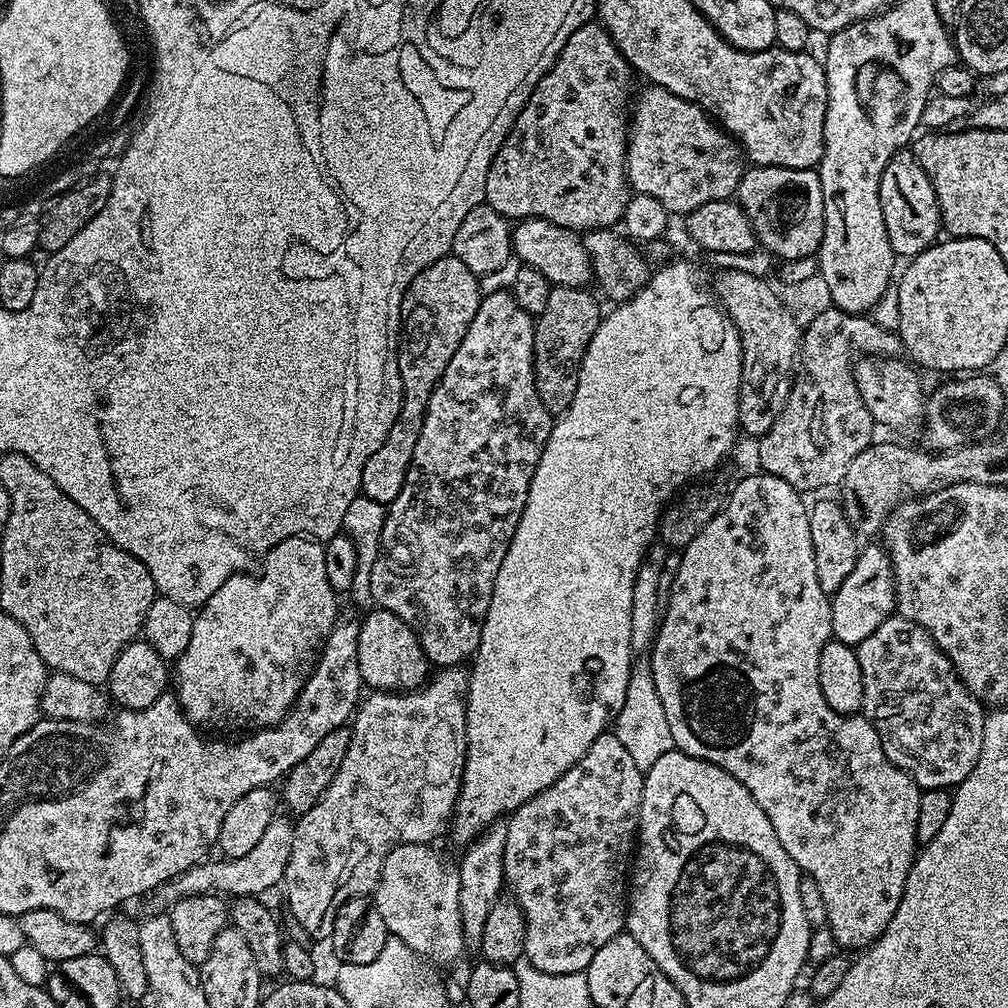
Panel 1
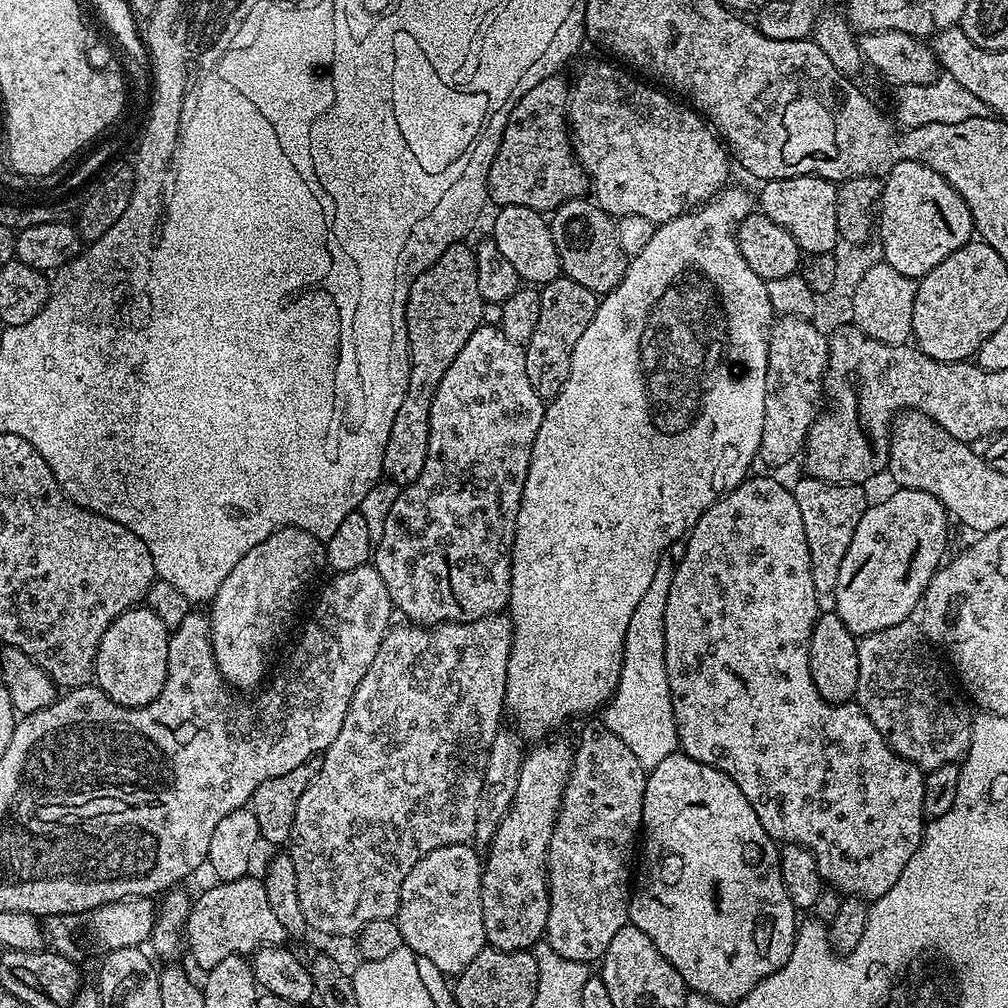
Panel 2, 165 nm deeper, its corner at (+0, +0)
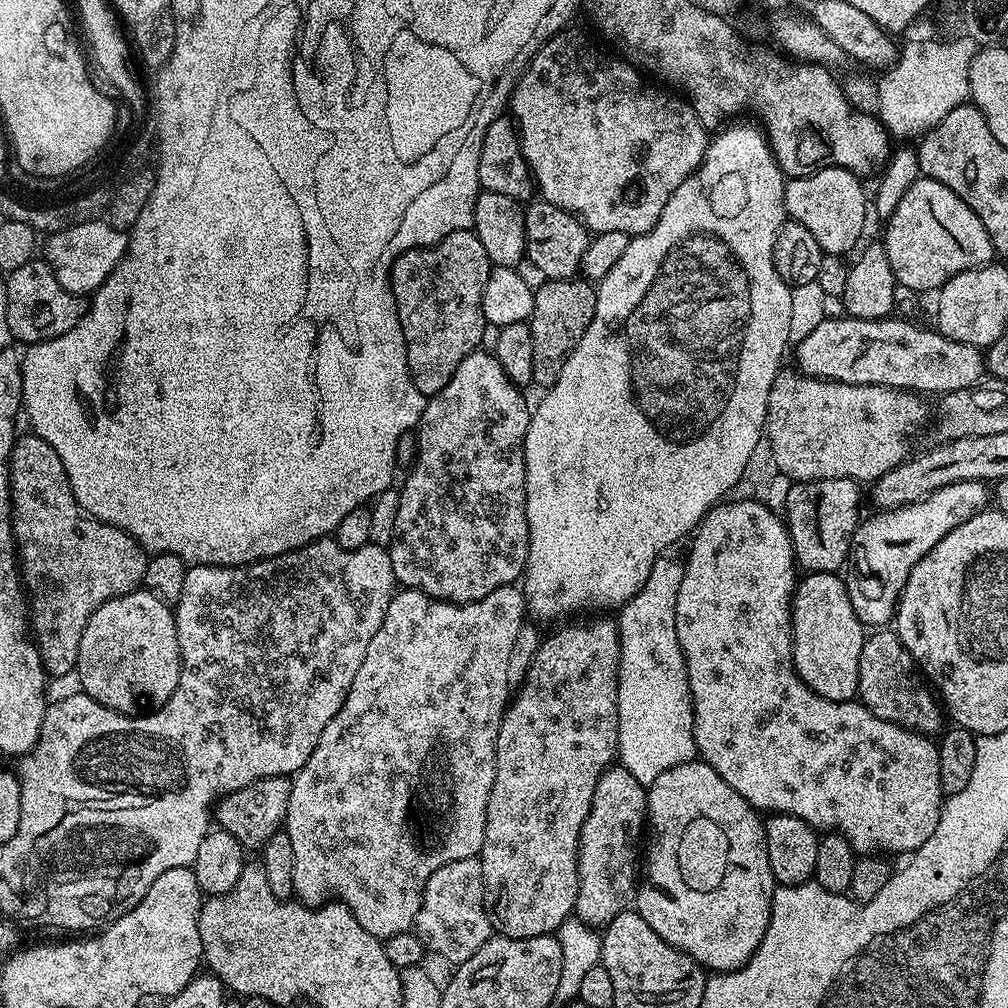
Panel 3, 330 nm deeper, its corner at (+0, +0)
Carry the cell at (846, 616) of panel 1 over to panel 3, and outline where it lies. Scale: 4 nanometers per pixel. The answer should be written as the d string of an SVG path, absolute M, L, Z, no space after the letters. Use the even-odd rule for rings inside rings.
M963 480L950 486L934 490L926 498L901 508L877 511L857 527L852 538L850 569L852 577L846 583L852 593L852 605L860 620L866 626L884 626L896 614L896 604L900 601L906 578L917 564L950 530L962 526L970 518L985 511L990 504L990 488L979 480ZM868 520L868 521L867 521ZM876 624L876 625L872 625Z

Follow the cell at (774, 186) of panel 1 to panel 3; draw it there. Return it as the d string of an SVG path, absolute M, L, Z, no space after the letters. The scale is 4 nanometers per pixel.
M823 168L809 176L791 177L784 185L784 211L795 223L806 226L806 230L814 234L825 254L847 257L859 240L863 216L870 211L860 184L863 184L861 177L845 168Z

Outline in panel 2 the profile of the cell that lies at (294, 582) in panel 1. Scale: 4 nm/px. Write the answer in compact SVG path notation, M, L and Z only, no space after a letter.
M277 528L270 538L258 542L254 550L238 558L238 566L226 574L218 594L210 601L210 619L208 625L212 631L212 649L214 662L224 676L224 680L236 690L240 688L261 687L260 679L268 668L268 651L276 644L276 639L288 628L288 623L296 616L296 607L300 604L300 591L316 576L316 563L322 560L322 544L315 536L306 534L297 528Z

